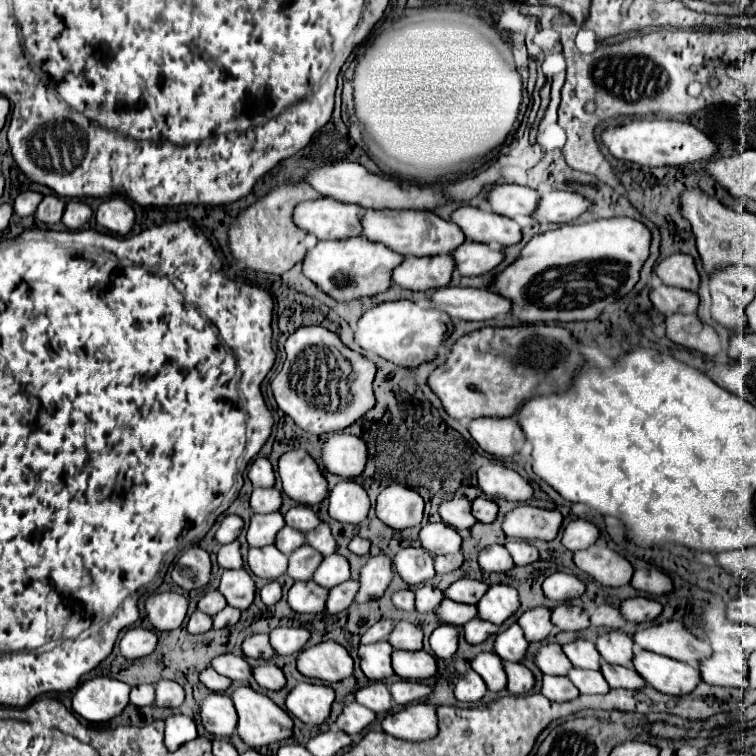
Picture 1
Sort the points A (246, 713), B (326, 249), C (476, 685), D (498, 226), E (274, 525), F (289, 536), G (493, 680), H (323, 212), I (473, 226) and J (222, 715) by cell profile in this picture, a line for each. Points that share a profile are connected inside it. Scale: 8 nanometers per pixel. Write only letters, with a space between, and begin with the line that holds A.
A
B
C
D I
E
F
G
H
J

